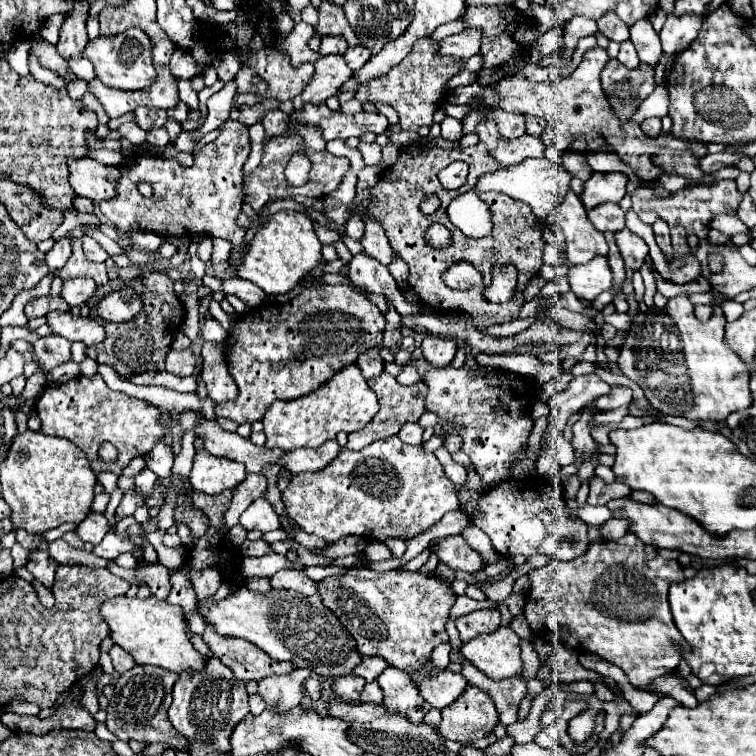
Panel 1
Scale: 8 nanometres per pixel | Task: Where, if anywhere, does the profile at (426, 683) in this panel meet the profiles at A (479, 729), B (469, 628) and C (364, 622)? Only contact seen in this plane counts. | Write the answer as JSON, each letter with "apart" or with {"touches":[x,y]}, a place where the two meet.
{"A":{"touches":[457,699]},"B":"apart","C":{"touches":[418,672]}}

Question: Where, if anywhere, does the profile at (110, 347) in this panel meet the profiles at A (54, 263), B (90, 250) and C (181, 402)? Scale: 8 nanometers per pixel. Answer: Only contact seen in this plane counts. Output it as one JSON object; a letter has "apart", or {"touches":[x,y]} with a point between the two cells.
{"A":"apart","B":"apart","C":{"touches":[114,371]}}

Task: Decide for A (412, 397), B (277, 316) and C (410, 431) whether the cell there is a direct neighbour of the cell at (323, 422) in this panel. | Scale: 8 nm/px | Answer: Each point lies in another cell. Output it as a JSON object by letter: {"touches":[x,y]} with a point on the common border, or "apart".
{"A":{"touches":[374,414]},"B":{"touches":[305,393]},"C":"apart"}

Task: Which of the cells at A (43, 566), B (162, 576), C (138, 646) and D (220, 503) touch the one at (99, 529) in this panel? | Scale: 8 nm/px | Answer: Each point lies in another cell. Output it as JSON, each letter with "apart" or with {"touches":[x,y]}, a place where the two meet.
{"A":"apart","B":"apart","C":"apart","D":"apart"}

